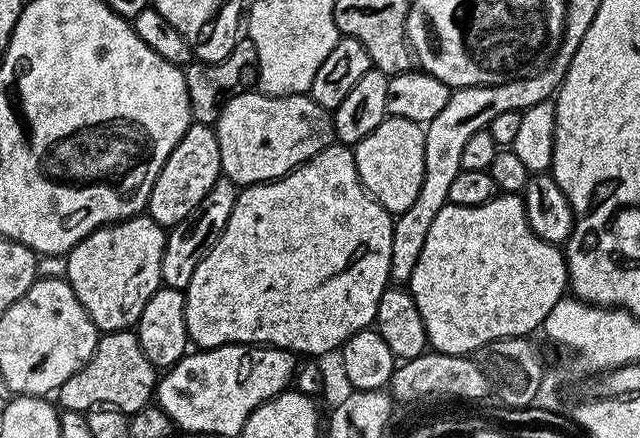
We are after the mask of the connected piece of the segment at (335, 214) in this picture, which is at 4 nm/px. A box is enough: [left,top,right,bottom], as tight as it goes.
[185,144,393,356]

